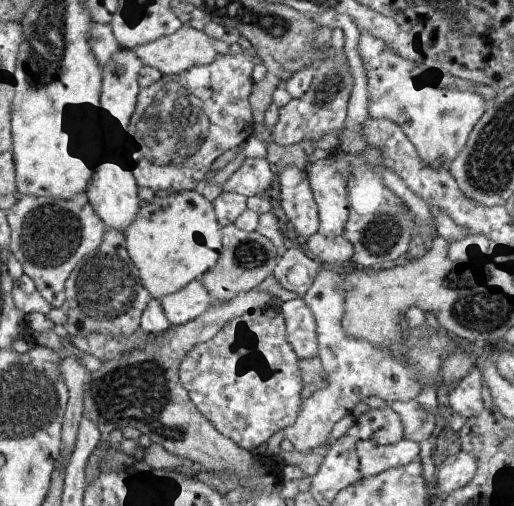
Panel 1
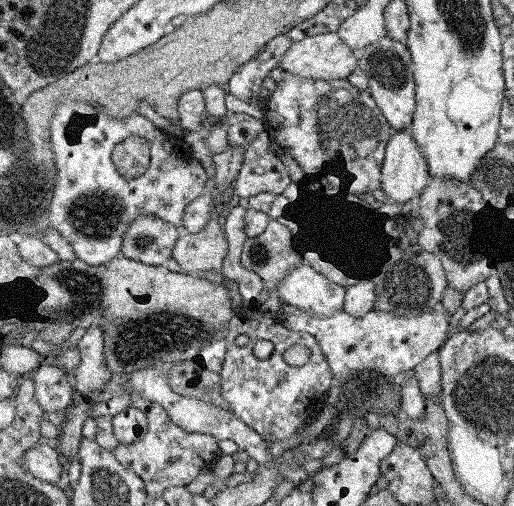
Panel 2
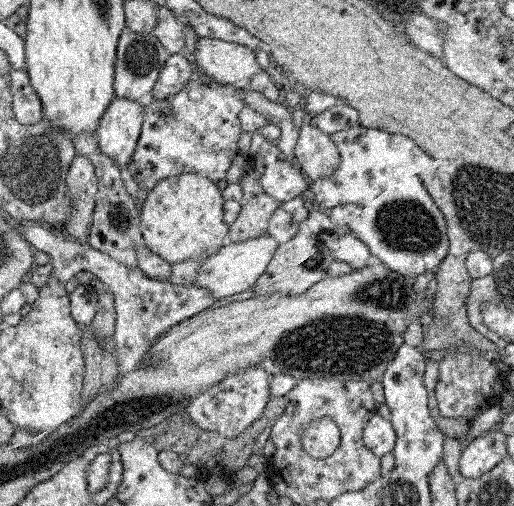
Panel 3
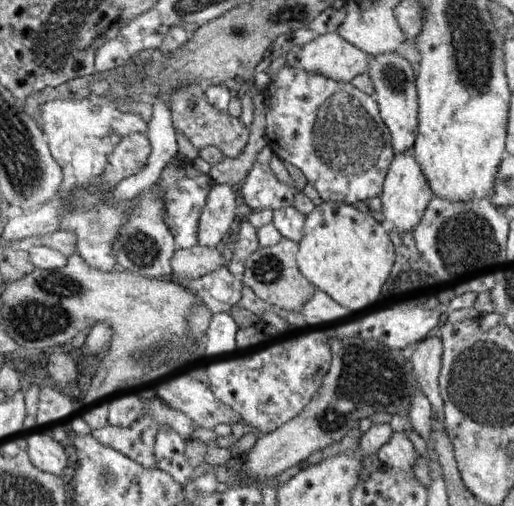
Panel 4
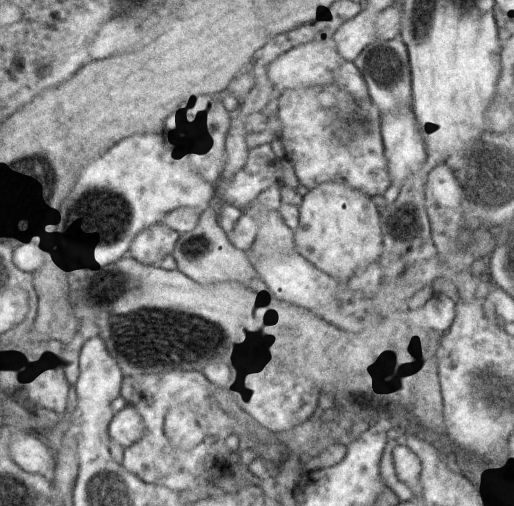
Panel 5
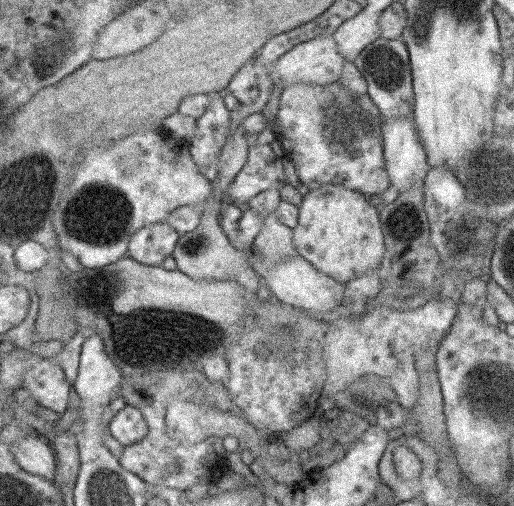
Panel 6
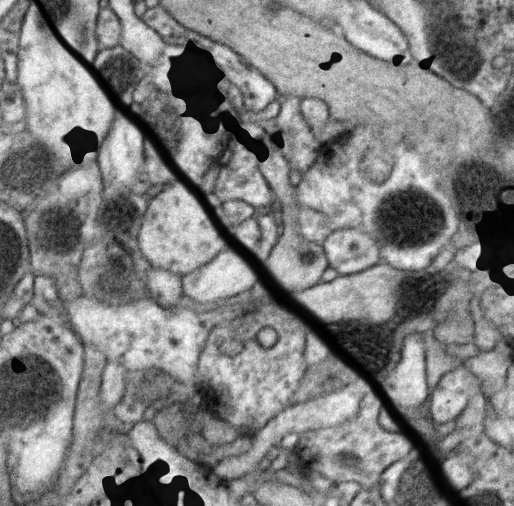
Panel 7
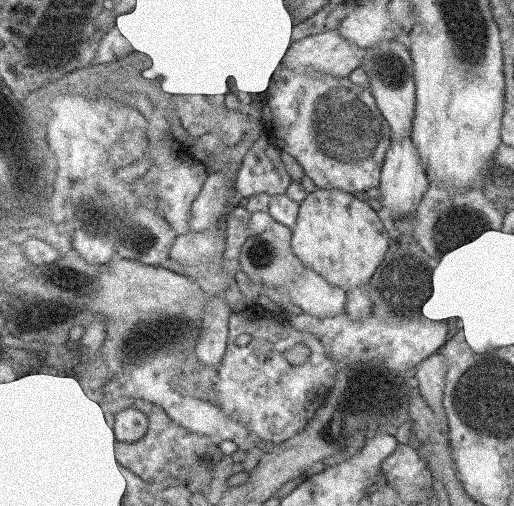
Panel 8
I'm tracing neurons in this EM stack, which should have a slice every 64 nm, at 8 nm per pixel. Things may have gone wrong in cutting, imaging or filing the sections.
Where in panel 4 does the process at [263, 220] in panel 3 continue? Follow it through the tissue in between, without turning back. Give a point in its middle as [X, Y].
[273, 273]

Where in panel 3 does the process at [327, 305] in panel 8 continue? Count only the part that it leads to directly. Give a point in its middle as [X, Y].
[234, 269]

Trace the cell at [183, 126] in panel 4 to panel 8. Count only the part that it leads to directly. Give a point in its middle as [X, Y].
[198, 116]

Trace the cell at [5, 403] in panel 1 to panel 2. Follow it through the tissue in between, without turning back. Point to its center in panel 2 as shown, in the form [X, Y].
[496, 398]

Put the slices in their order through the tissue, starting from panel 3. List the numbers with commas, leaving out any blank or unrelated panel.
3, 5, 6, 7, 2, 8, 4, 1

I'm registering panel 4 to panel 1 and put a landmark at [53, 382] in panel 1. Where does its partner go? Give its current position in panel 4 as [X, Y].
[454, 365]

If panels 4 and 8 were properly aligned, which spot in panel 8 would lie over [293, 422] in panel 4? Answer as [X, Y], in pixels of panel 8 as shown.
[298, 435]

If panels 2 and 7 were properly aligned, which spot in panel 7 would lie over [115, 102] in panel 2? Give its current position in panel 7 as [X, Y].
[393, 106]

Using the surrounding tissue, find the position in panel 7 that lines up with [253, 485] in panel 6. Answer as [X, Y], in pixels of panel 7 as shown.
[265, 481]

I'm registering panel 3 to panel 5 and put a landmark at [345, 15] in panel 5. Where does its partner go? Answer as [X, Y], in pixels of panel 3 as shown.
[178, 8]

